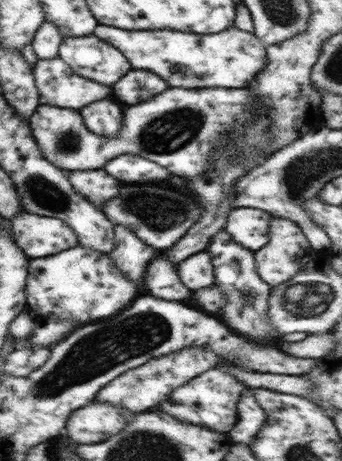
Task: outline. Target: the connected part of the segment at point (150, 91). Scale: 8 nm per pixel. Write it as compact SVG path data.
M130 70L112 88L114 88L116 96L120 100L124 100L126 104L140 104L140 102L150 100L152 96L164 92L168 88L168 84L164 80L160 80L152 72L136 72L136 70Z

